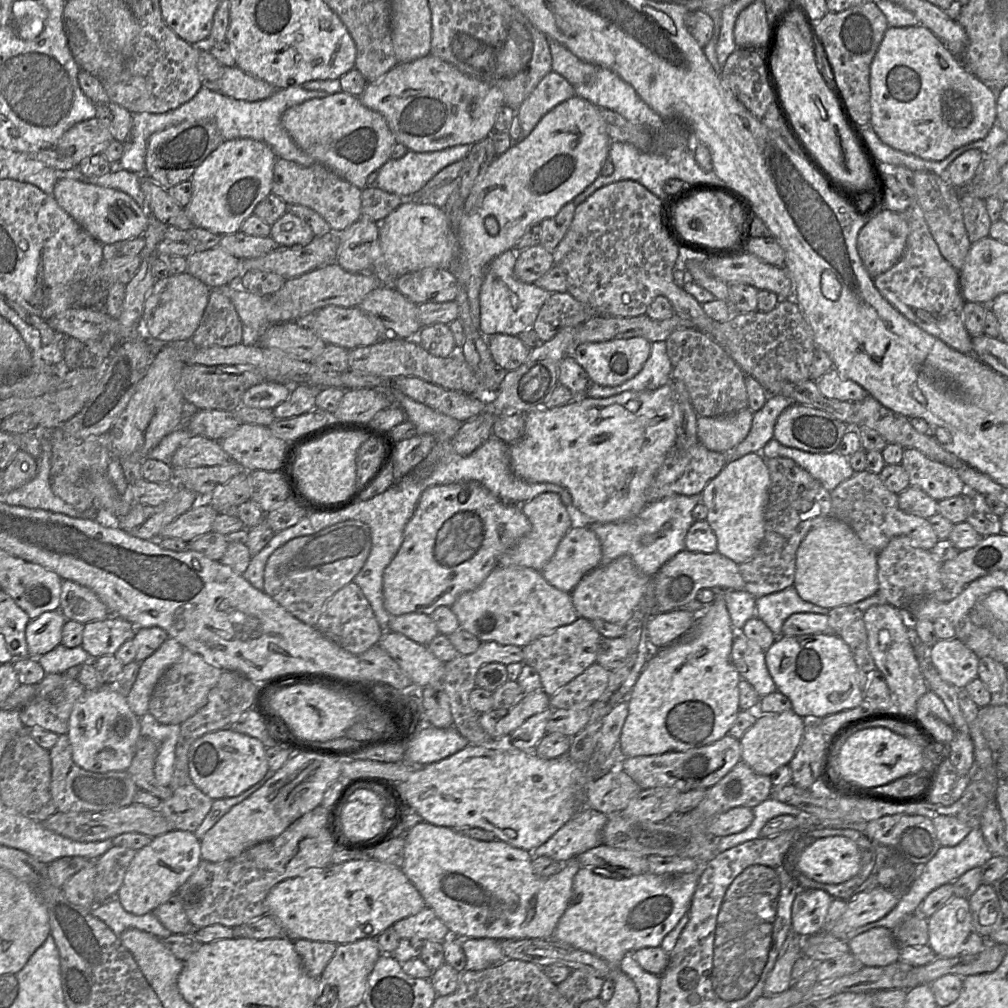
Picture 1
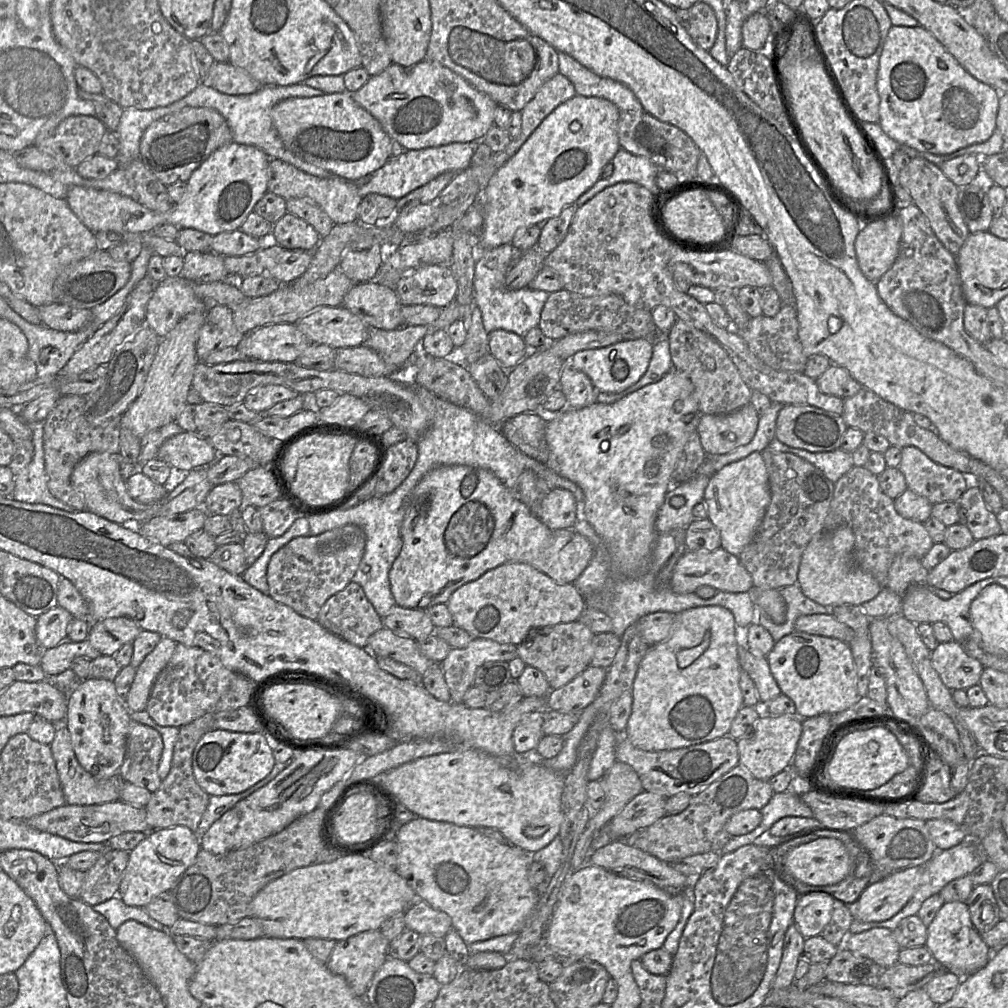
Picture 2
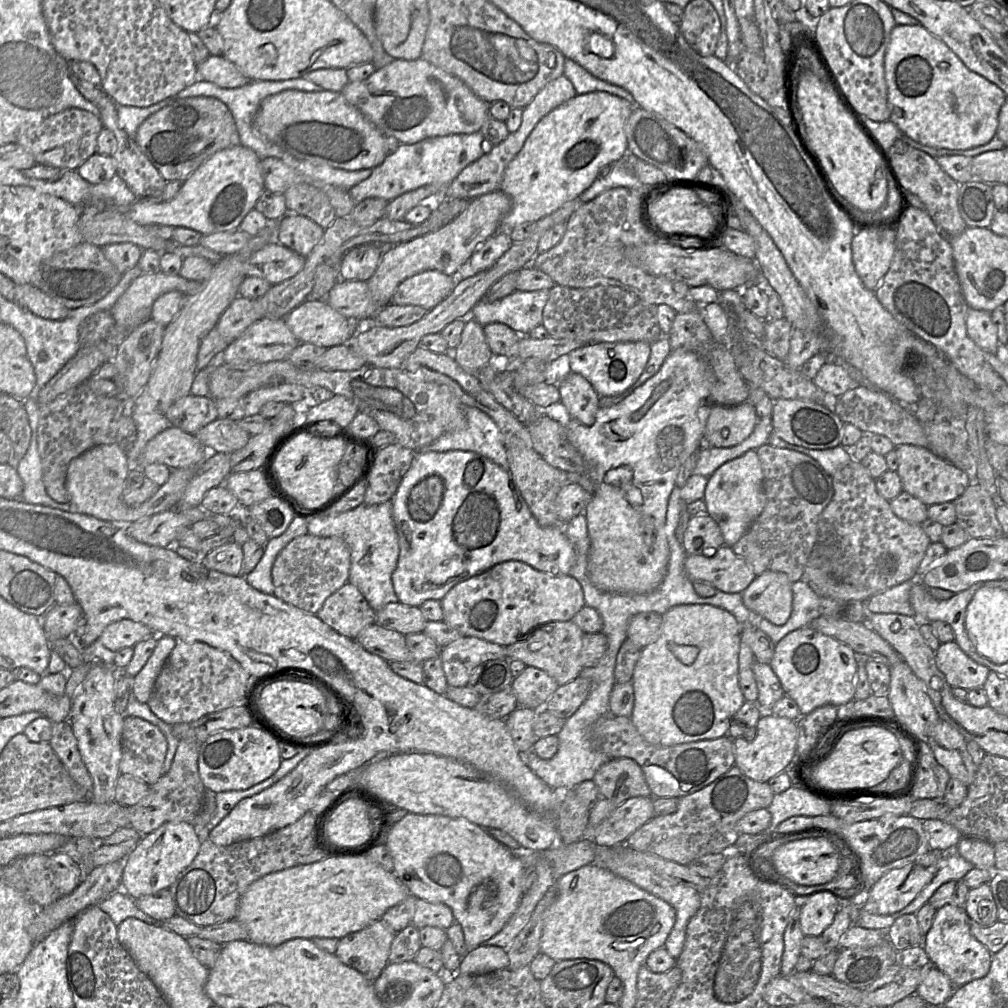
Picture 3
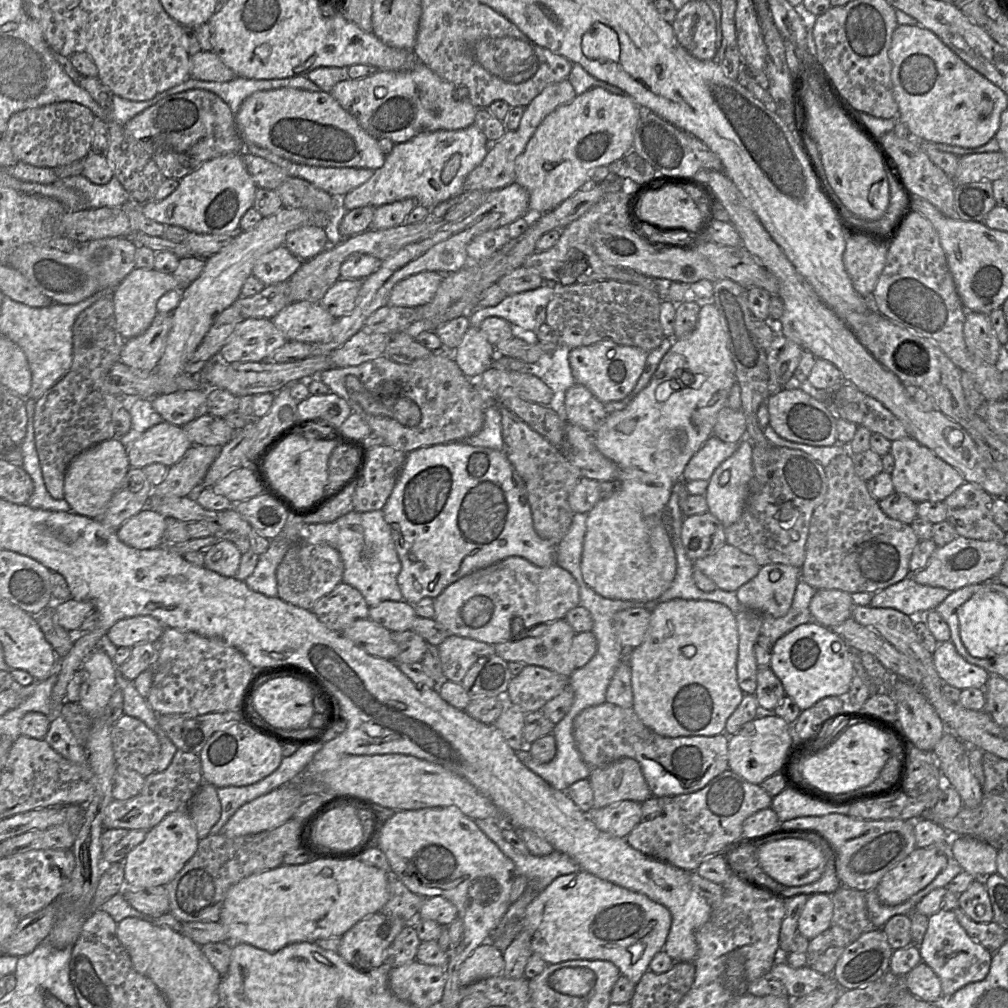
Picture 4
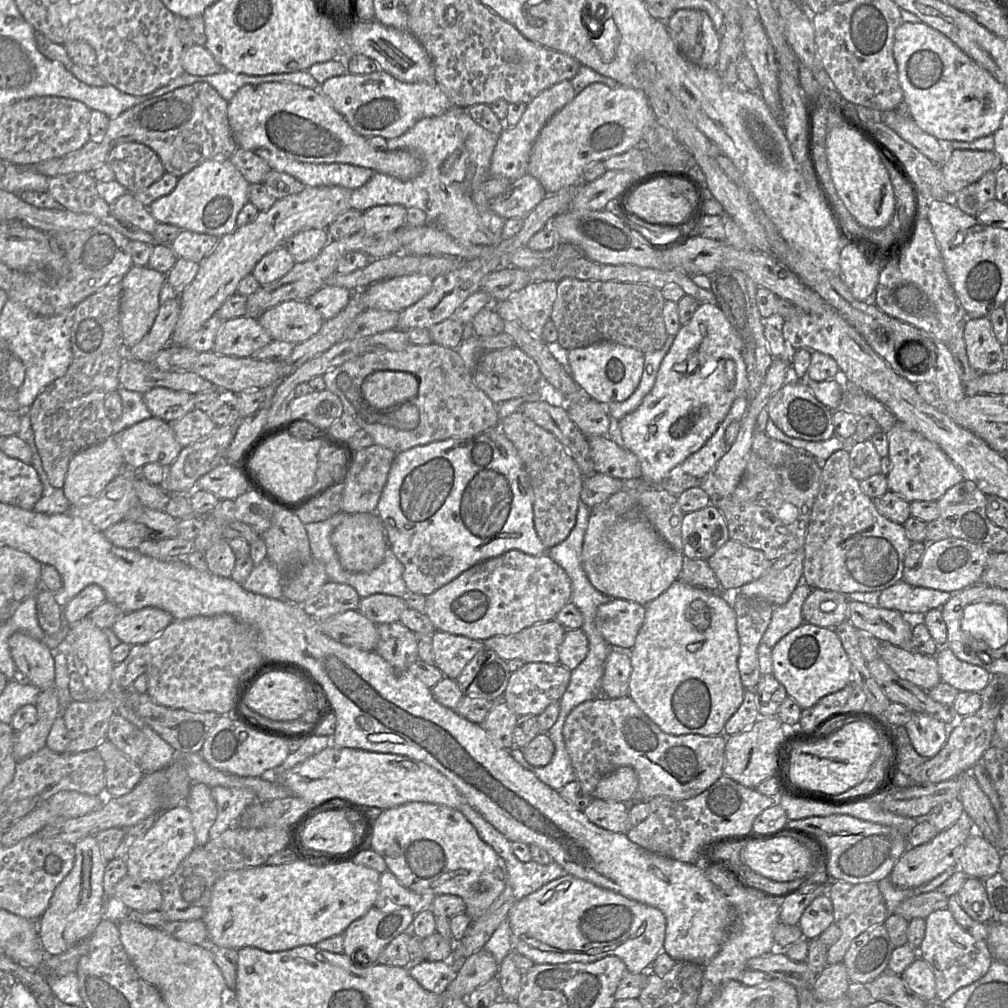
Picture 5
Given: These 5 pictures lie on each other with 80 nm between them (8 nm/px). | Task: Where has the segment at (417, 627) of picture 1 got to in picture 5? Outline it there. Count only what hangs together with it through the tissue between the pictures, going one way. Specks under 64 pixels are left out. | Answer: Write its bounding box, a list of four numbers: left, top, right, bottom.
[358,594,408,624]

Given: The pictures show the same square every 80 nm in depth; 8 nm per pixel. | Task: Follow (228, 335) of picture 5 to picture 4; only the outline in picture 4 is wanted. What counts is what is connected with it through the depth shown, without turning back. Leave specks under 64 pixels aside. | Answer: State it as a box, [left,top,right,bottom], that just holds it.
[218,318,287,363]

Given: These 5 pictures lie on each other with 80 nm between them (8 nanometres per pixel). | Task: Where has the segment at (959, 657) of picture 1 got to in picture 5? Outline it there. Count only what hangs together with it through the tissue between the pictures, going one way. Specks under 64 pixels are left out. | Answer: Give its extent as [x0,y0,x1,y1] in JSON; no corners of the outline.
[935,646,991,692]

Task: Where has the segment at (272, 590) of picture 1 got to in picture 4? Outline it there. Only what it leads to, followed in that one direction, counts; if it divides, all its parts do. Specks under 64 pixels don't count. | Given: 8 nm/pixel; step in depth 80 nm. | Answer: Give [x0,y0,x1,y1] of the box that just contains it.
[276,541,344,610]

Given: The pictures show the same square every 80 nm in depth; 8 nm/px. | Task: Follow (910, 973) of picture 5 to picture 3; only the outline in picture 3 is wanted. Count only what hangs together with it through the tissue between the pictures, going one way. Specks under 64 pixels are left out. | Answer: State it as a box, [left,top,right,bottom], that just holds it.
[916,966,954,1006]

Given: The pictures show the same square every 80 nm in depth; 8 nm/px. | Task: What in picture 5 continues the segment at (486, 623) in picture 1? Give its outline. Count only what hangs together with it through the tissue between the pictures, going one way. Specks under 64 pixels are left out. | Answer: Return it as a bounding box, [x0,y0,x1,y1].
[425,550,571,641]

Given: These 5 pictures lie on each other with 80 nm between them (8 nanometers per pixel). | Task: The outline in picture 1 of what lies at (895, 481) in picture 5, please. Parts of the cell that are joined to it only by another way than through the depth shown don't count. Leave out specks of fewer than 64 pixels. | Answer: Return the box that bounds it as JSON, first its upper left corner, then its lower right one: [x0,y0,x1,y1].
[901,449,967,502]

